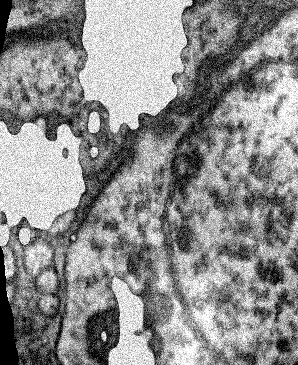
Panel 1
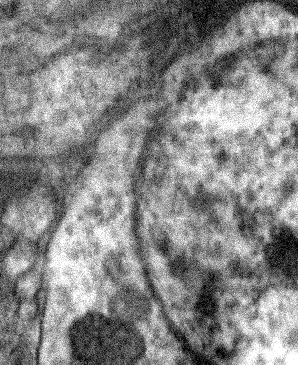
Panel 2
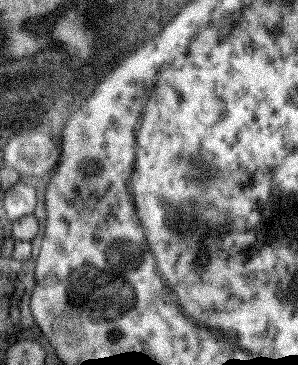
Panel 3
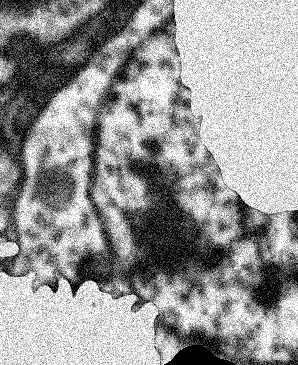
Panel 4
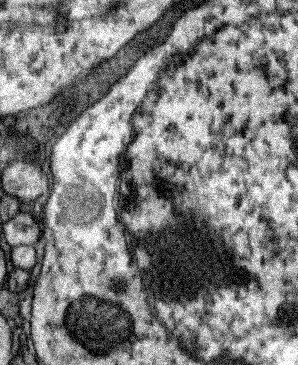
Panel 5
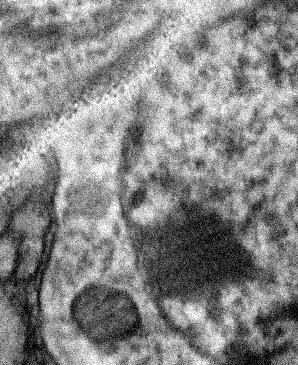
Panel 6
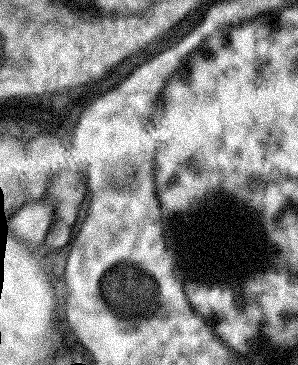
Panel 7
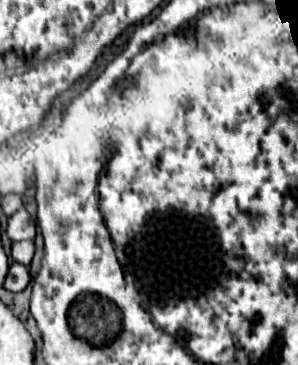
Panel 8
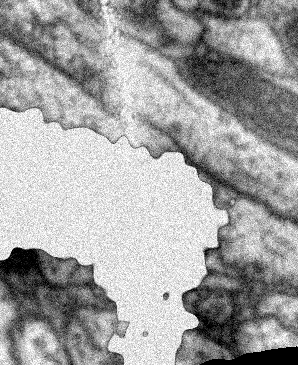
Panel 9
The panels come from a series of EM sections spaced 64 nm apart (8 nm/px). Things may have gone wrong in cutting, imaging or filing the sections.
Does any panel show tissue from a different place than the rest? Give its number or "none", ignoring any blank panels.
9

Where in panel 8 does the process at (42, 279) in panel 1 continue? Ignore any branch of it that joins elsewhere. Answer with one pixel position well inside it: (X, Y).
(23, 251)

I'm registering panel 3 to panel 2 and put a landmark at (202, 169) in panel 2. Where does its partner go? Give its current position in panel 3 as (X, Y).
(203, 125)

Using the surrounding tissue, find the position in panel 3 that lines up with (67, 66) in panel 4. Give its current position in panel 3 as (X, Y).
(115, 49)

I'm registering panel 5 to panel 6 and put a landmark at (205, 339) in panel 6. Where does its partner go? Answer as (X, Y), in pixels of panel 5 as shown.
(198, 345)

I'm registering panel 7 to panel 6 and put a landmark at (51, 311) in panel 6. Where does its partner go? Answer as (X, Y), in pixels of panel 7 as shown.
(76, 286)

